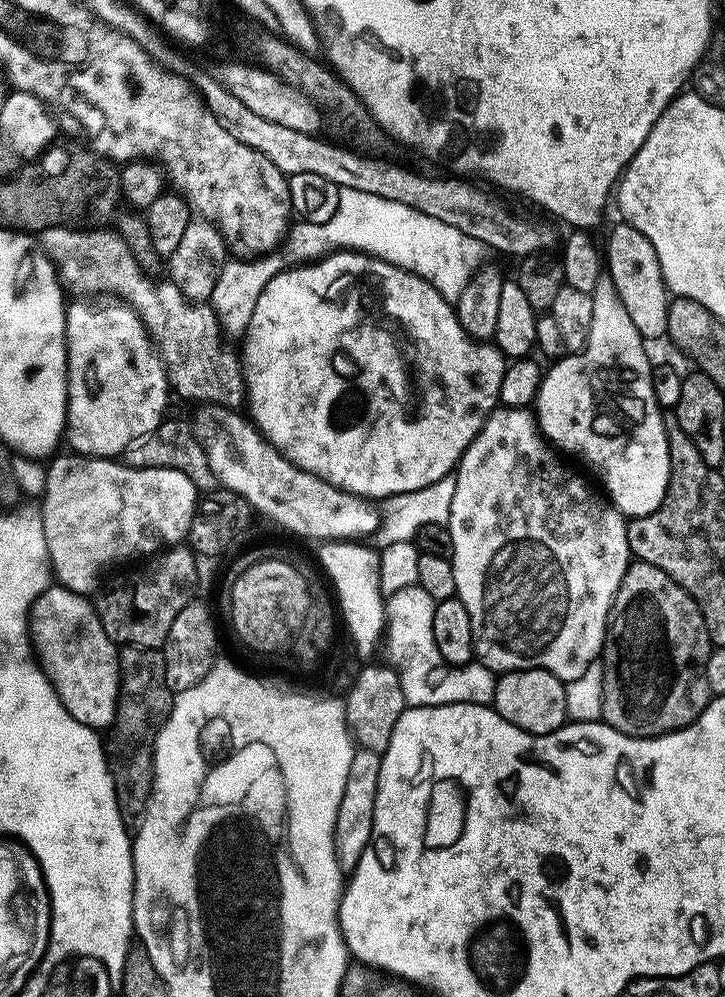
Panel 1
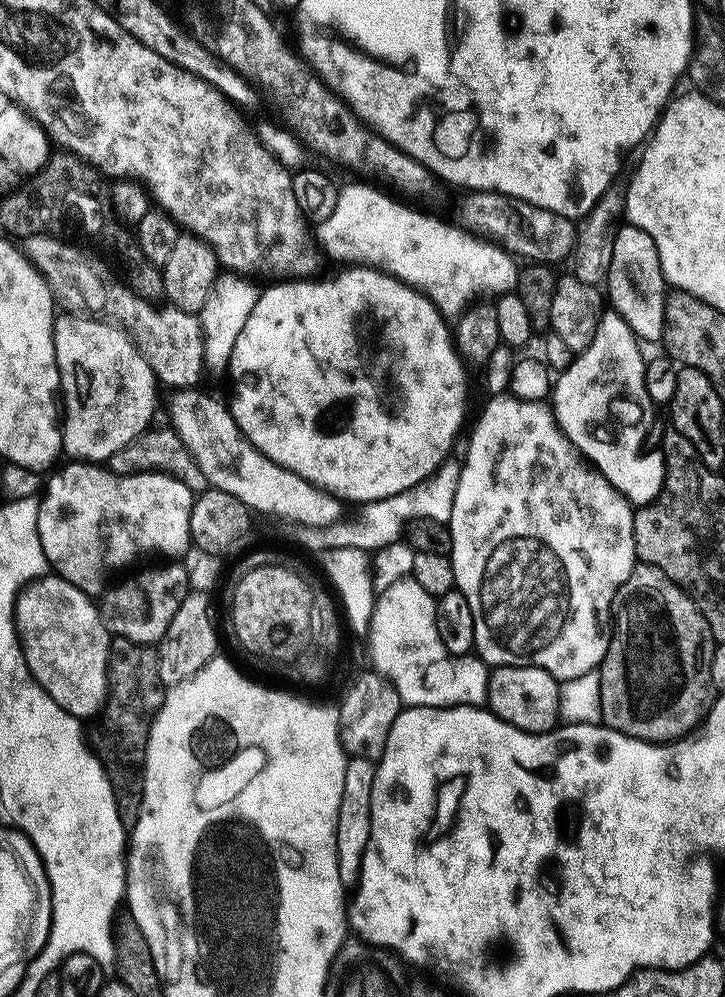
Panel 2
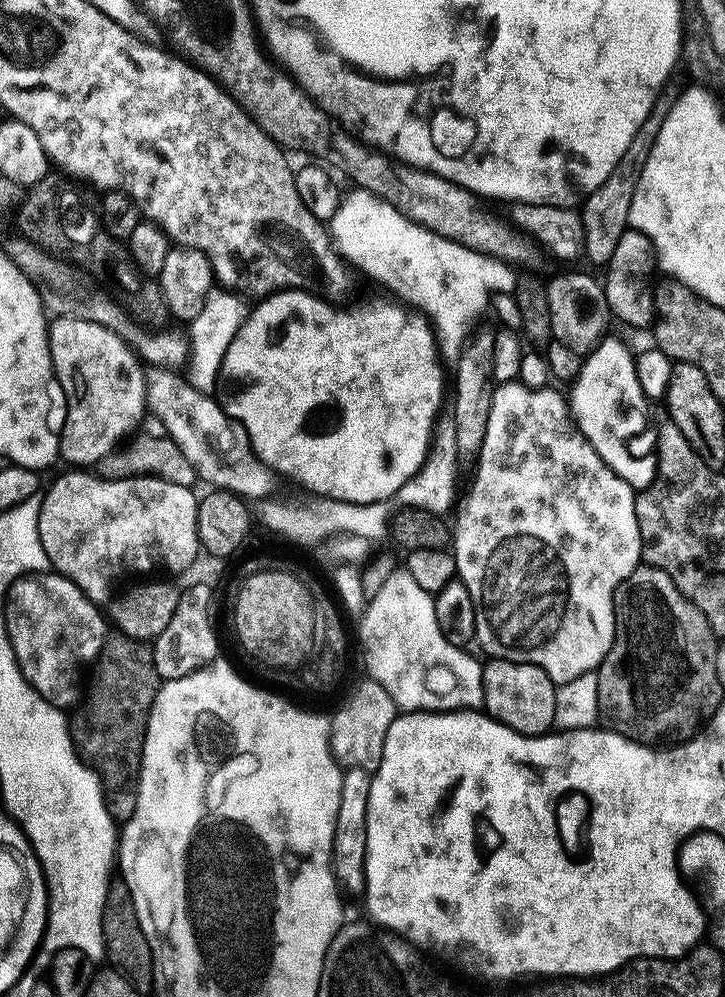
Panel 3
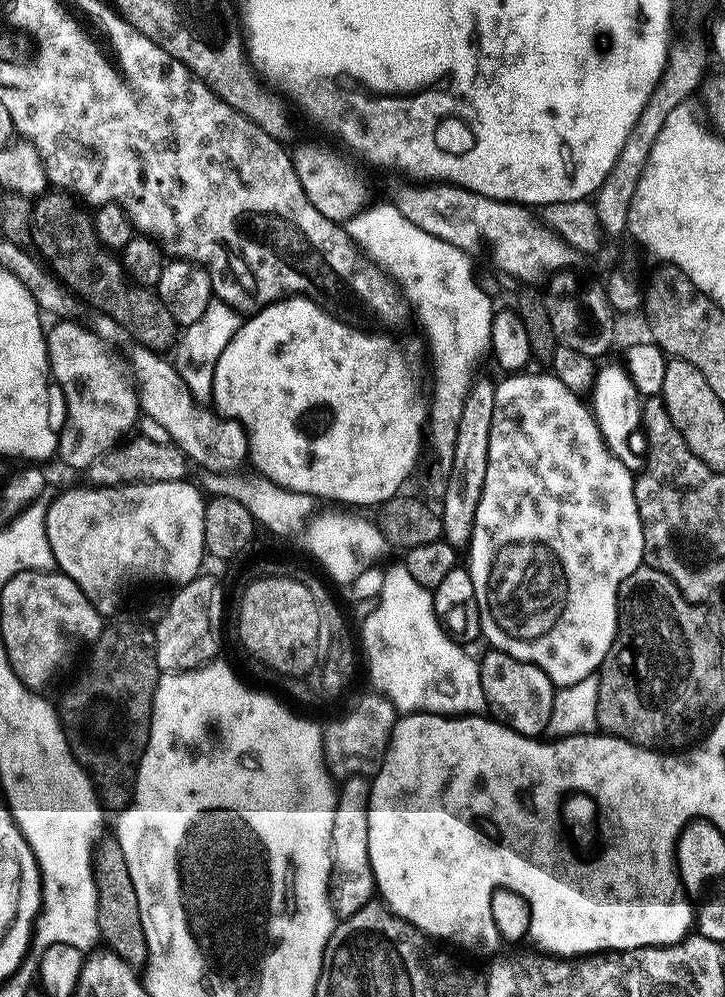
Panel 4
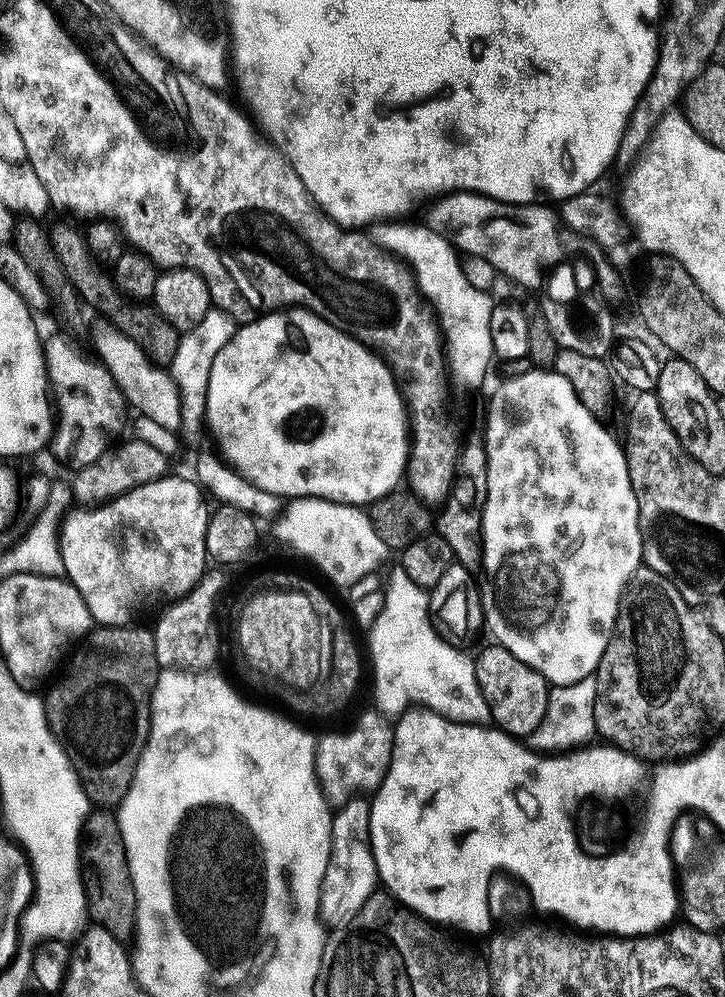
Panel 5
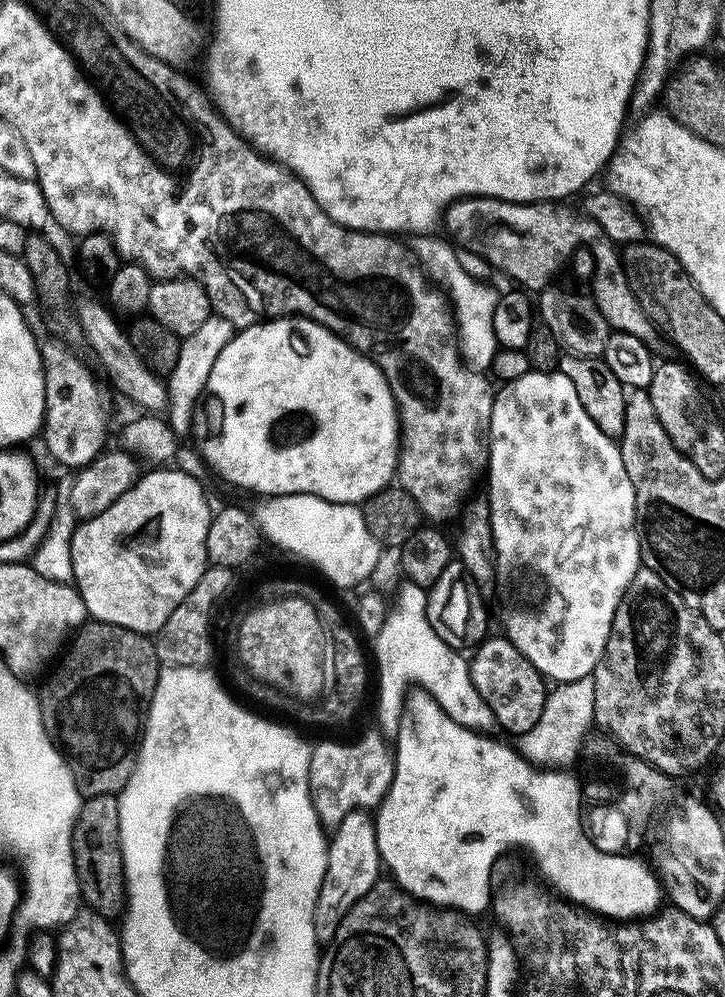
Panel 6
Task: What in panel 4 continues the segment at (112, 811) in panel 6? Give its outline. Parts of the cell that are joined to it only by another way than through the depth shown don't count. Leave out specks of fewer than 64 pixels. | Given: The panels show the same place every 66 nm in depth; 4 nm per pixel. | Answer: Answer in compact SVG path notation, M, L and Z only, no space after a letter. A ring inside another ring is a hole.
M114 838L103 841L94 860L96 889L98 890L98 936L105 940L107 951L113 952L122 962L140 970L148 963L148 943L142 926L142 914L138 910L138 894L126 866L126 858L120 843Z

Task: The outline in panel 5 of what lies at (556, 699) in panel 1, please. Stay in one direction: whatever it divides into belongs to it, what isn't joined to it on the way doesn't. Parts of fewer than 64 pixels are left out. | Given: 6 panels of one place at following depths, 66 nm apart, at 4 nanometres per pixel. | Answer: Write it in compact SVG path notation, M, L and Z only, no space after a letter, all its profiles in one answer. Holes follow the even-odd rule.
M492 642L489 648L484 648L480 653L475 653L476 677L478 686L488 703L488 714L491 723L502 732L517 738L531 737L534 730L542 722L546 714L546 702L550 685L538 670L526 666L522 658L514 658L510 650L502 645Z

